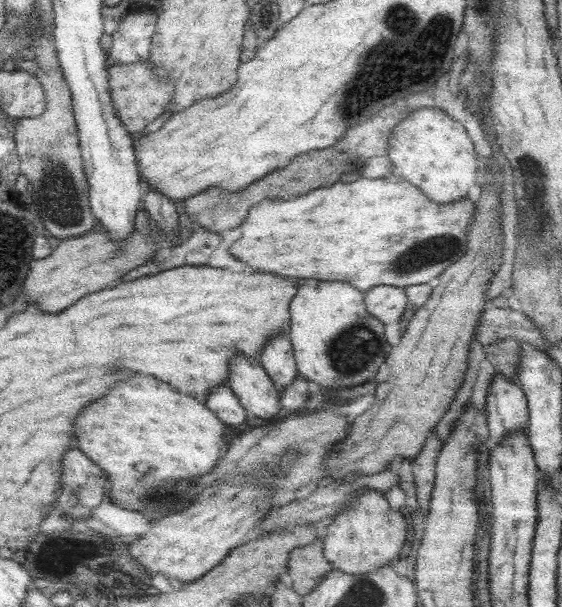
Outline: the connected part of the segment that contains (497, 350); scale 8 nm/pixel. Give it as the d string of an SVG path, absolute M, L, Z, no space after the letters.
M514 339L506 341L494 341L488 347L484 347L486 359L492 363L494 373L502 375L506 381L516 383L516 369L520 363L520 343Z

